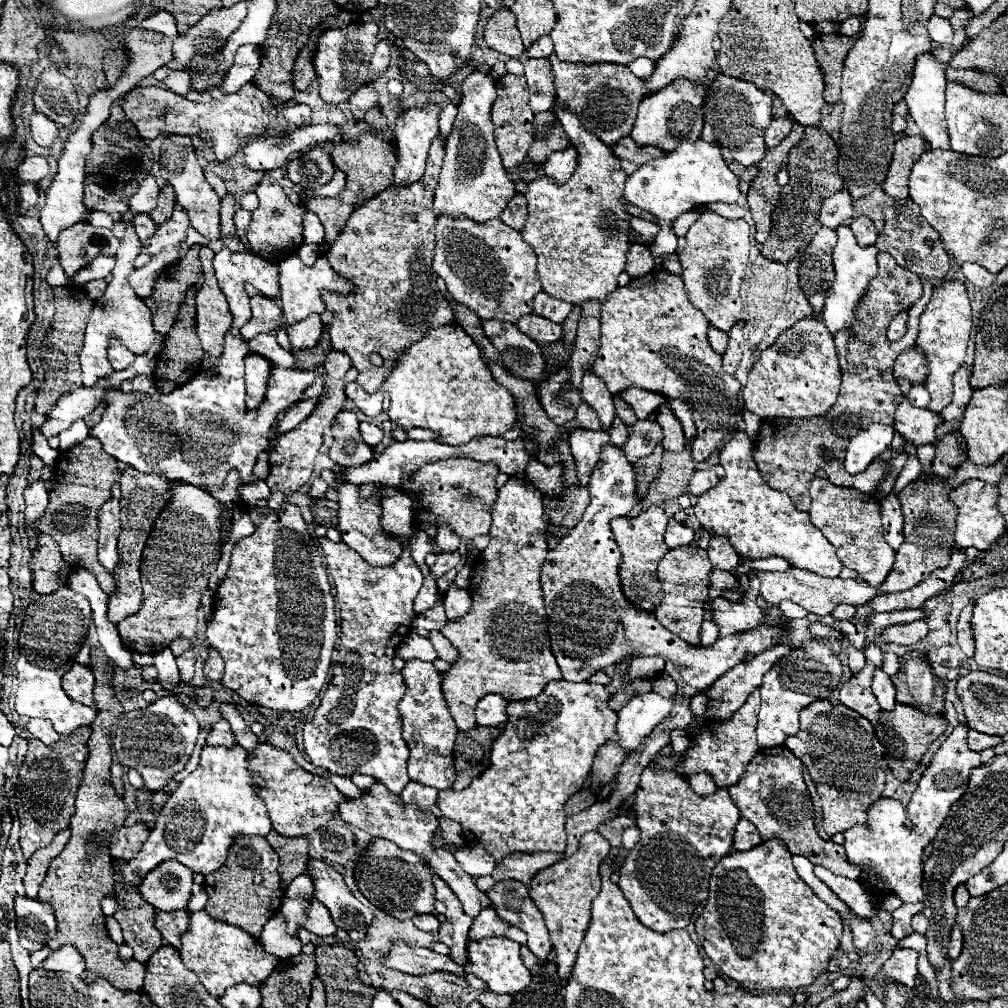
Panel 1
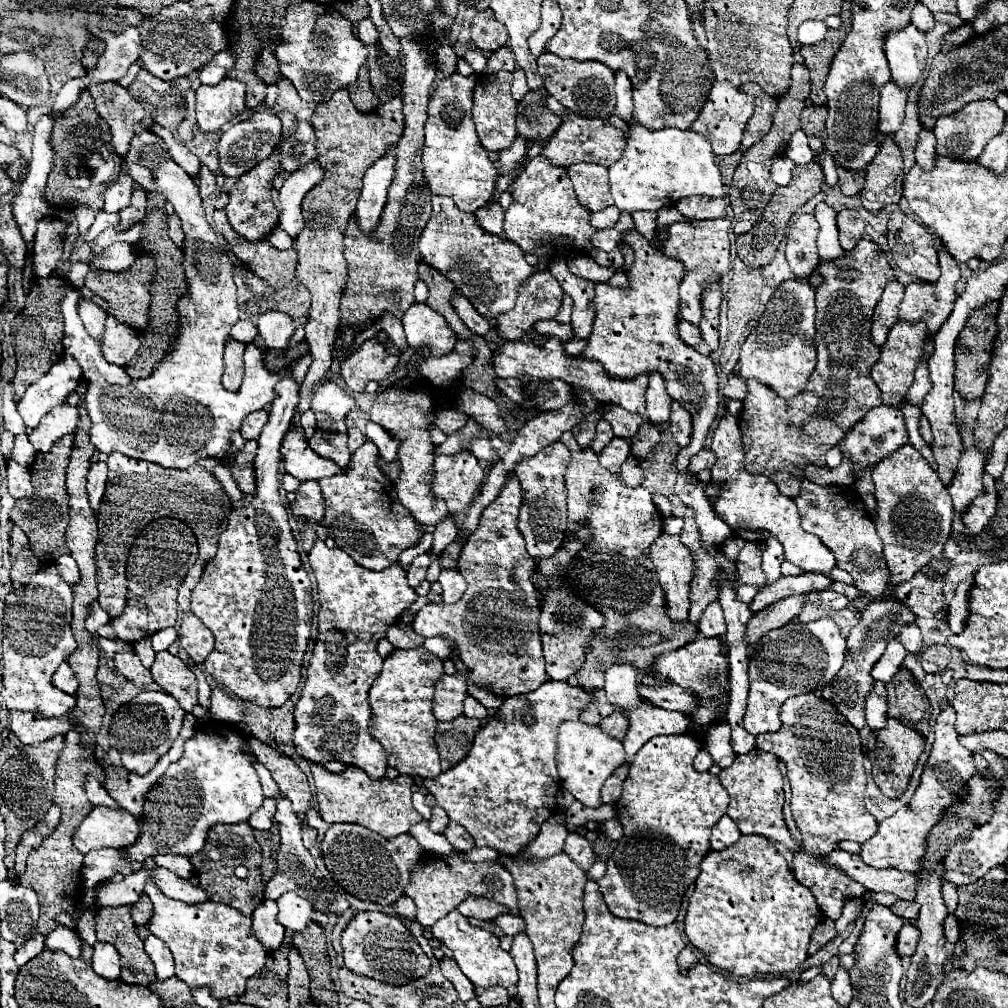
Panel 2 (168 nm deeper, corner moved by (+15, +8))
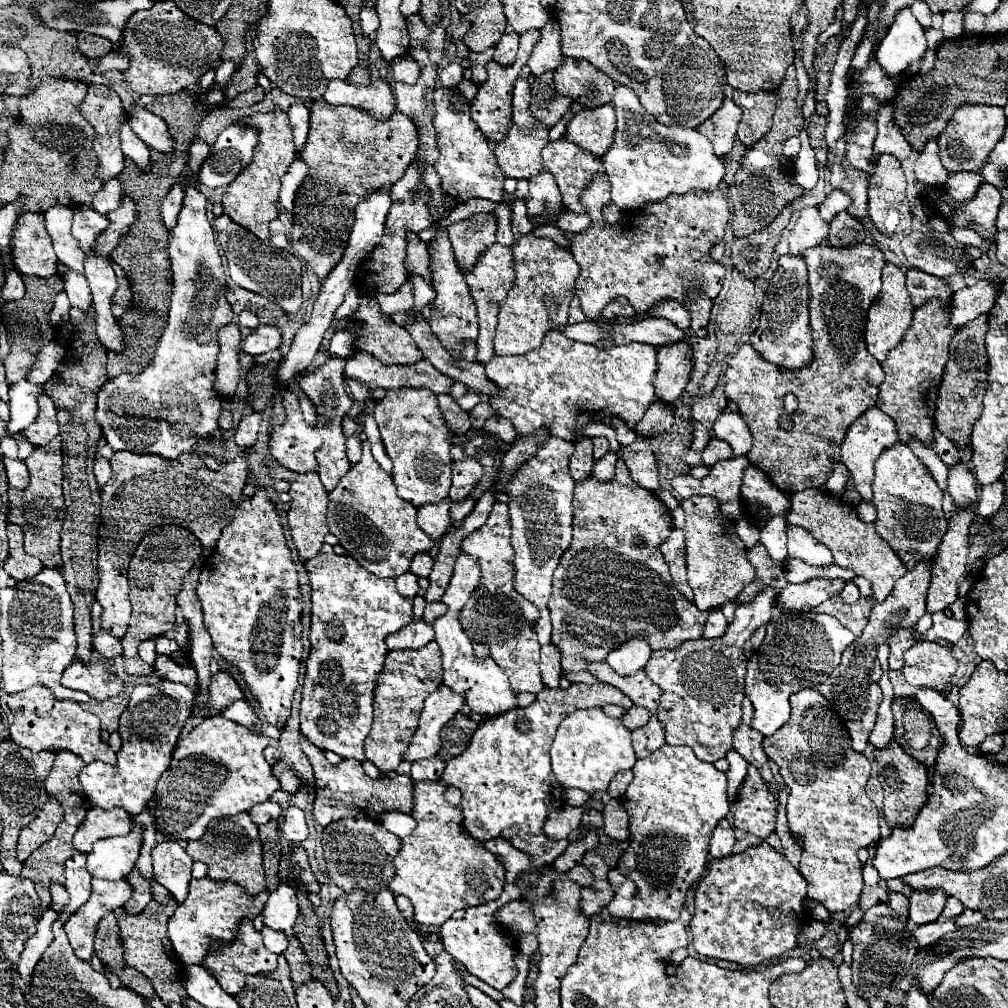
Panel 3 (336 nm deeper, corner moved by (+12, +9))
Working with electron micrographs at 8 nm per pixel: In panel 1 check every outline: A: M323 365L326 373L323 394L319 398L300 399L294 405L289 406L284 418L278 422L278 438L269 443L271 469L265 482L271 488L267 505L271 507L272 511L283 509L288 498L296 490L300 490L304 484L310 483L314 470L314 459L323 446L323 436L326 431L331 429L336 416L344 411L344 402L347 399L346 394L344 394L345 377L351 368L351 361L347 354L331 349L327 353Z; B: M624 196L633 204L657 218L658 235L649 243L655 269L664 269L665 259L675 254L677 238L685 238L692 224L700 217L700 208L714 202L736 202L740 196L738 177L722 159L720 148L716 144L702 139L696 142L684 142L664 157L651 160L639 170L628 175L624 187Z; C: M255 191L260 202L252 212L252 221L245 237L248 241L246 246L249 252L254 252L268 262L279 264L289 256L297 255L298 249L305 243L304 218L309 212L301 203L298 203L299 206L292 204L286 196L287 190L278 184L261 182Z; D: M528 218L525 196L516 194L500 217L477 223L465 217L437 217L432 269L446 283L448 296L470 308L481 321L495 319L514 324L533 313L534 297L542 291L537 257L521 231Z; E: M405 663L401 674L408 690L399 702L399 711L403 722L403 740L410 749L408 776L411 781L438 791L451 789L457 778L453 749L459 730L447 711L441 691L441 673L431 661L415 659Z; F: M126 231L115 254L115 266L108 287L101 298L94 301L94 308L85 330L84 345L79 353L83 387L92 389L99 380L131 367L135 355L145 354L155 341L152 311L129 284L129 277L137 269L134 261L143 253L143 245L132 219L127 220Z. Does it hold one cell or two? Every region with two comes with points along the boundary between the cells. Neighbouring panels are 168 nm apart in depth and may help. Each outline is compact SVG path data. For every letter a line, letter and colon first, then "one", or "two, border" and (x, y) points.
A: two, border (319, 398), (310, 415), (292, 429), (279, 433)
B: two, border (699, 209), (694, 208), (684, 211), (672, 222), (671, 228), (677, 237)
C: one
D: two, border (499, 219), (510, 226), (520, 231)
E: one
F: two, border (134, 355), (115, 337), (107, 347), (106, 352), (107, 360), (115, 370)

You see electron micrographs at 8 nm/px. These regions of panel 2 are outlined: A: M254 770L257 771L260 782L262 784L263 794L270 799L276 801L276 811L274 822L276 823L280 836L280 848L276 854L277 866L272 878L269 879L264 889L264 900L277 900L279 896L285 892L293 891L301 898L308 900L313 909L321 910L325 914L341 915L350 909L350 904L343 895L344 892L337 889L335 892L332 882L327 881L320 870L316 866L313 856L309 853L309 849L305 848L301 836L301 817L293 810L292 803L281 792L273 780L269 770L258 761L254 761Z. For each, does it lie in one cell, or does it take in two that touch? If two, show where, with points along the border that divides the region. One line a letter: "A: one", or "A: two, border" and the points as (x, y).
A: one

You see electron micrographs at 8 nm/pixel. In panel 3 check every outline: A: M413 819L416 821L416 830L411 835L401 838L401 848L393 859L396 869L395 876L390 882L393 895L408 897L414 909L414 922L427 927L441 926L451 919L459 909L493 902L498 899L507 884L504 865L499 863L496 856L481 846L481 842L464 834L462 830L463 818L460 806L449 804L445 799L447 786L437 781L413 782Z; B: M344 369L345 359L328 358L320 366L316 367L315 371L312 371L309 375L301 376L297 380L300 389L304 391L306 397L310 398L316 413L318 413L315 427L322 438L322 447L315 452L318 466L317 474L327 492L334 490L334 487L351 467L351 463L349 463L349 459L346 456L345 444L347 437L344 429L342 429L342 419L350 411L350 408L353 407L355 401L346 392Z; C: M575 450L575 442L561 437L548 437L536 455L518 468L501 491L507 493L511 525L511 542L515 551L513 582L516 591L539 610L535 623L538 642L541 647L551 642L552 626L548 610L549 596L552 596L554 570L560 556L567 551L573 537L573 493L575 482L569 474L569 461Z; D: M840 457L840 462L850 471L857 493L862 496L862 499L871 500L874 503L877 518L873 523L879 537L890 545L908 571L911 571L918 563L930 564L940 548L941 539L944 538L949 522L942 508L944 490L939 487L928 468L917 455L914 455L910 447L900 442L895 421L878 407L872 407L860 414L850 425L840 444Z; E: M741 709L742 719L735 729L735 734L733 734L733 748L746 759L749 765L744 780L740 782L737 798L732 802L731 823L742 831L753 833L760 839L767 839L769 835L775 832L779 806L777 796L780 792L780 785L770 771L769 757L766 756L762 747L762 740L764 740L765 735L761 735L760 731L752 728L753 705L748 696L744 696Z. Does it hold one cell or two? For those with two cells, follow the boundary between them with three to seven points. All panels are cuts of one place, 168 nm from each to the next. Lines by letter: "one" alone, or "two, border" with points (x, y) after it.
A: one
B: one
C: one
D: two, border (899, 442), (888, 446), (875, 460), (871, 480), (871, 500)
E: two, border (749, 764), (751, 763), (759, 770), (761, 776), (768, 783), (768, 787), (776, 796)

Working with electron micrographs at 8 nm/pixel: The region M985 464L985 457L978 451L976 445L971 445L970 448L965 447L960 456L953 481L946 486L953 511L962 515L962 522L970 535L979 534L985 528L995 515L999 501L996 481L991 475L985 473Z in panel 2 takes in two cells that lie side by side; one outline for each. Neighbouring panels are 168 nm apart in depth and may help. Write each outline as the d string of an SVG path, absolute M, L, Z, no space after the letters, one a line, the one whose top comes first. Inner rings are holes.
M976 445L964 448L953 481L946 486L953 511L957 514L964 515L972 500L984 492L985 464L985 457Z
M984 473L984 492L972 500L968 511L962 515L962 522L967 527L970 535L979 534L986 524L988 524L995 515L999 495L996 487L996 481L991 475Z

